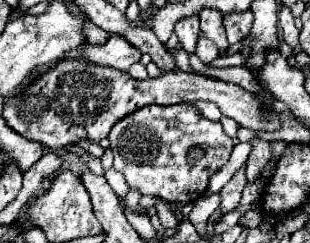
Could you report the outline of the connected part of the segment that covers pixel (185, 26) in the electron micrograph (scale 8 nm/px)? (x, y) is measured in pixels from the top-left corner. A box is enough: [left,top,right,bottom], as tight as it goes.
[174,17,200,53]

